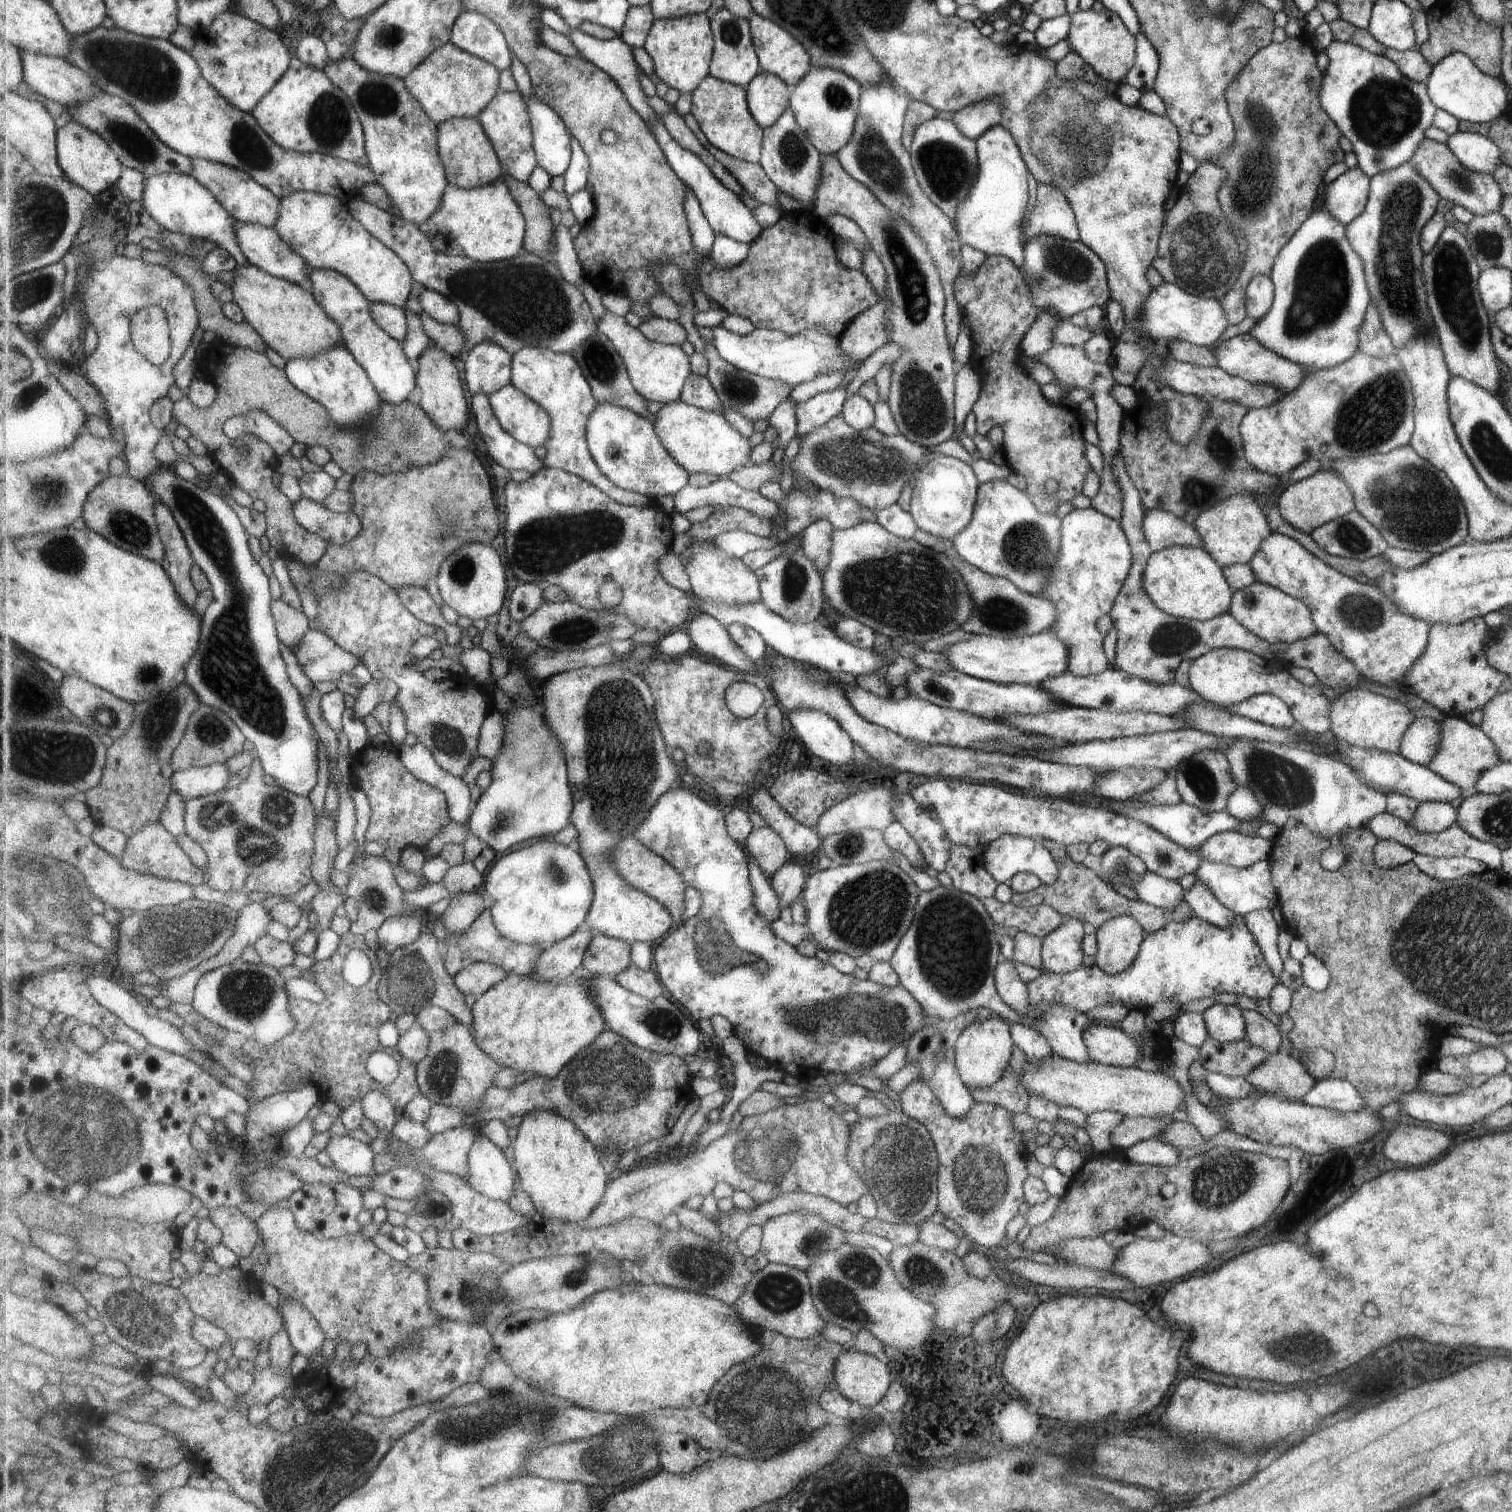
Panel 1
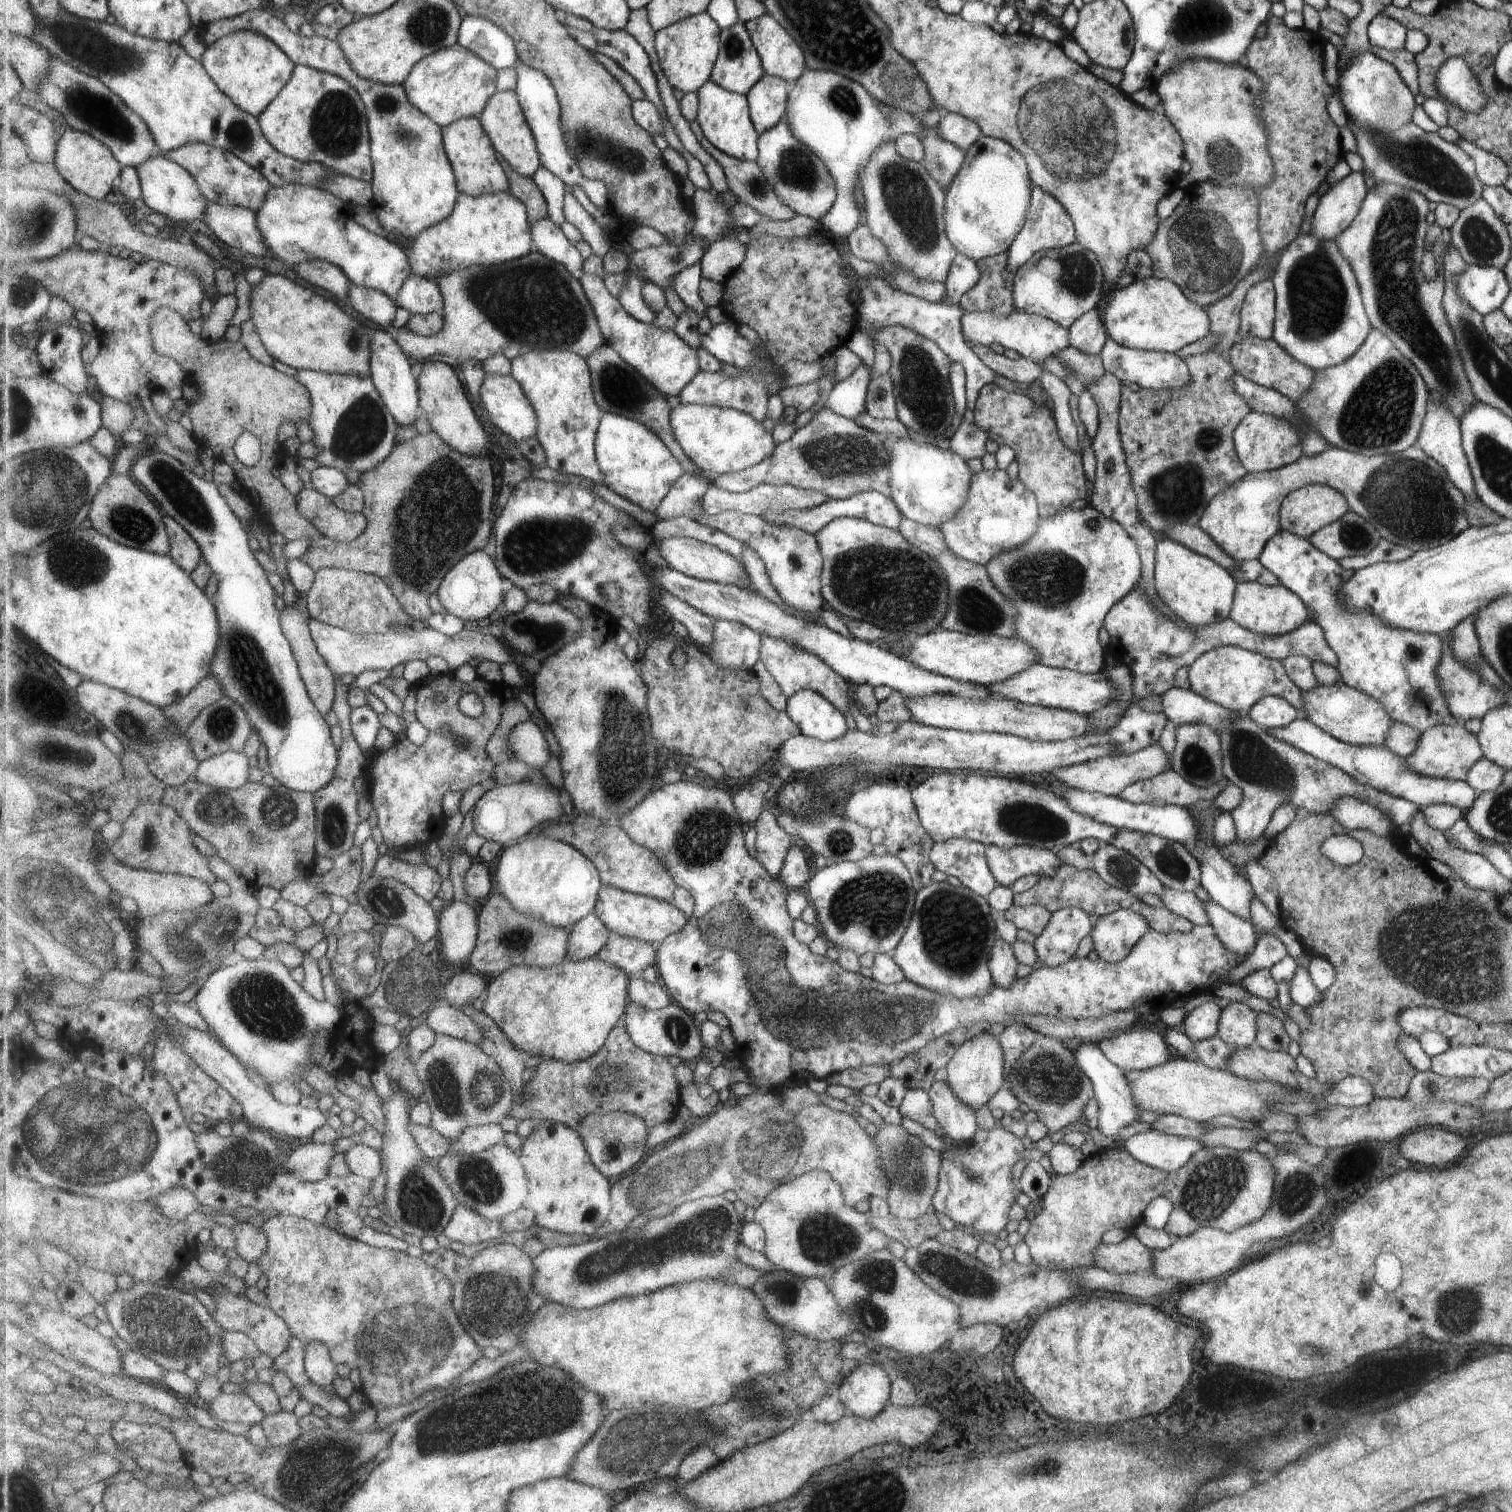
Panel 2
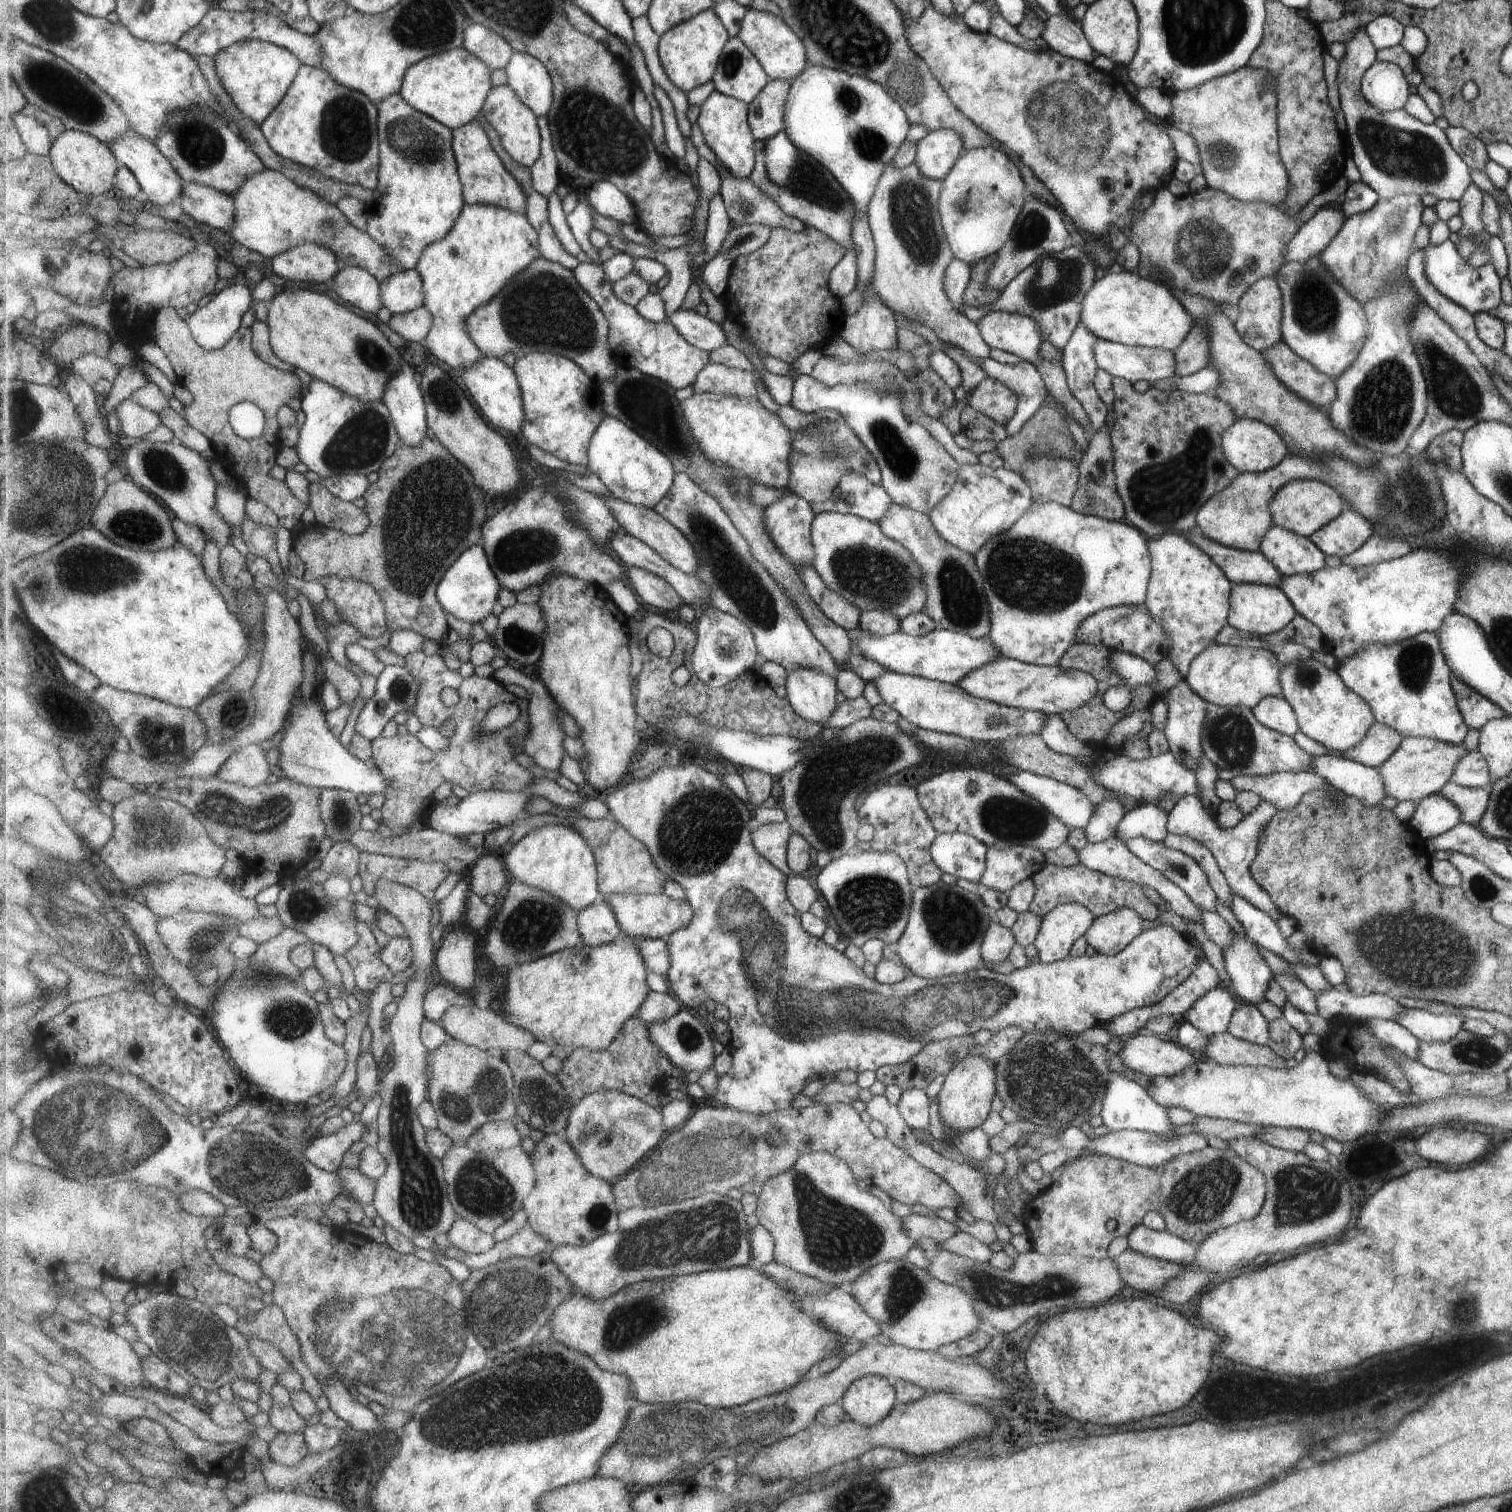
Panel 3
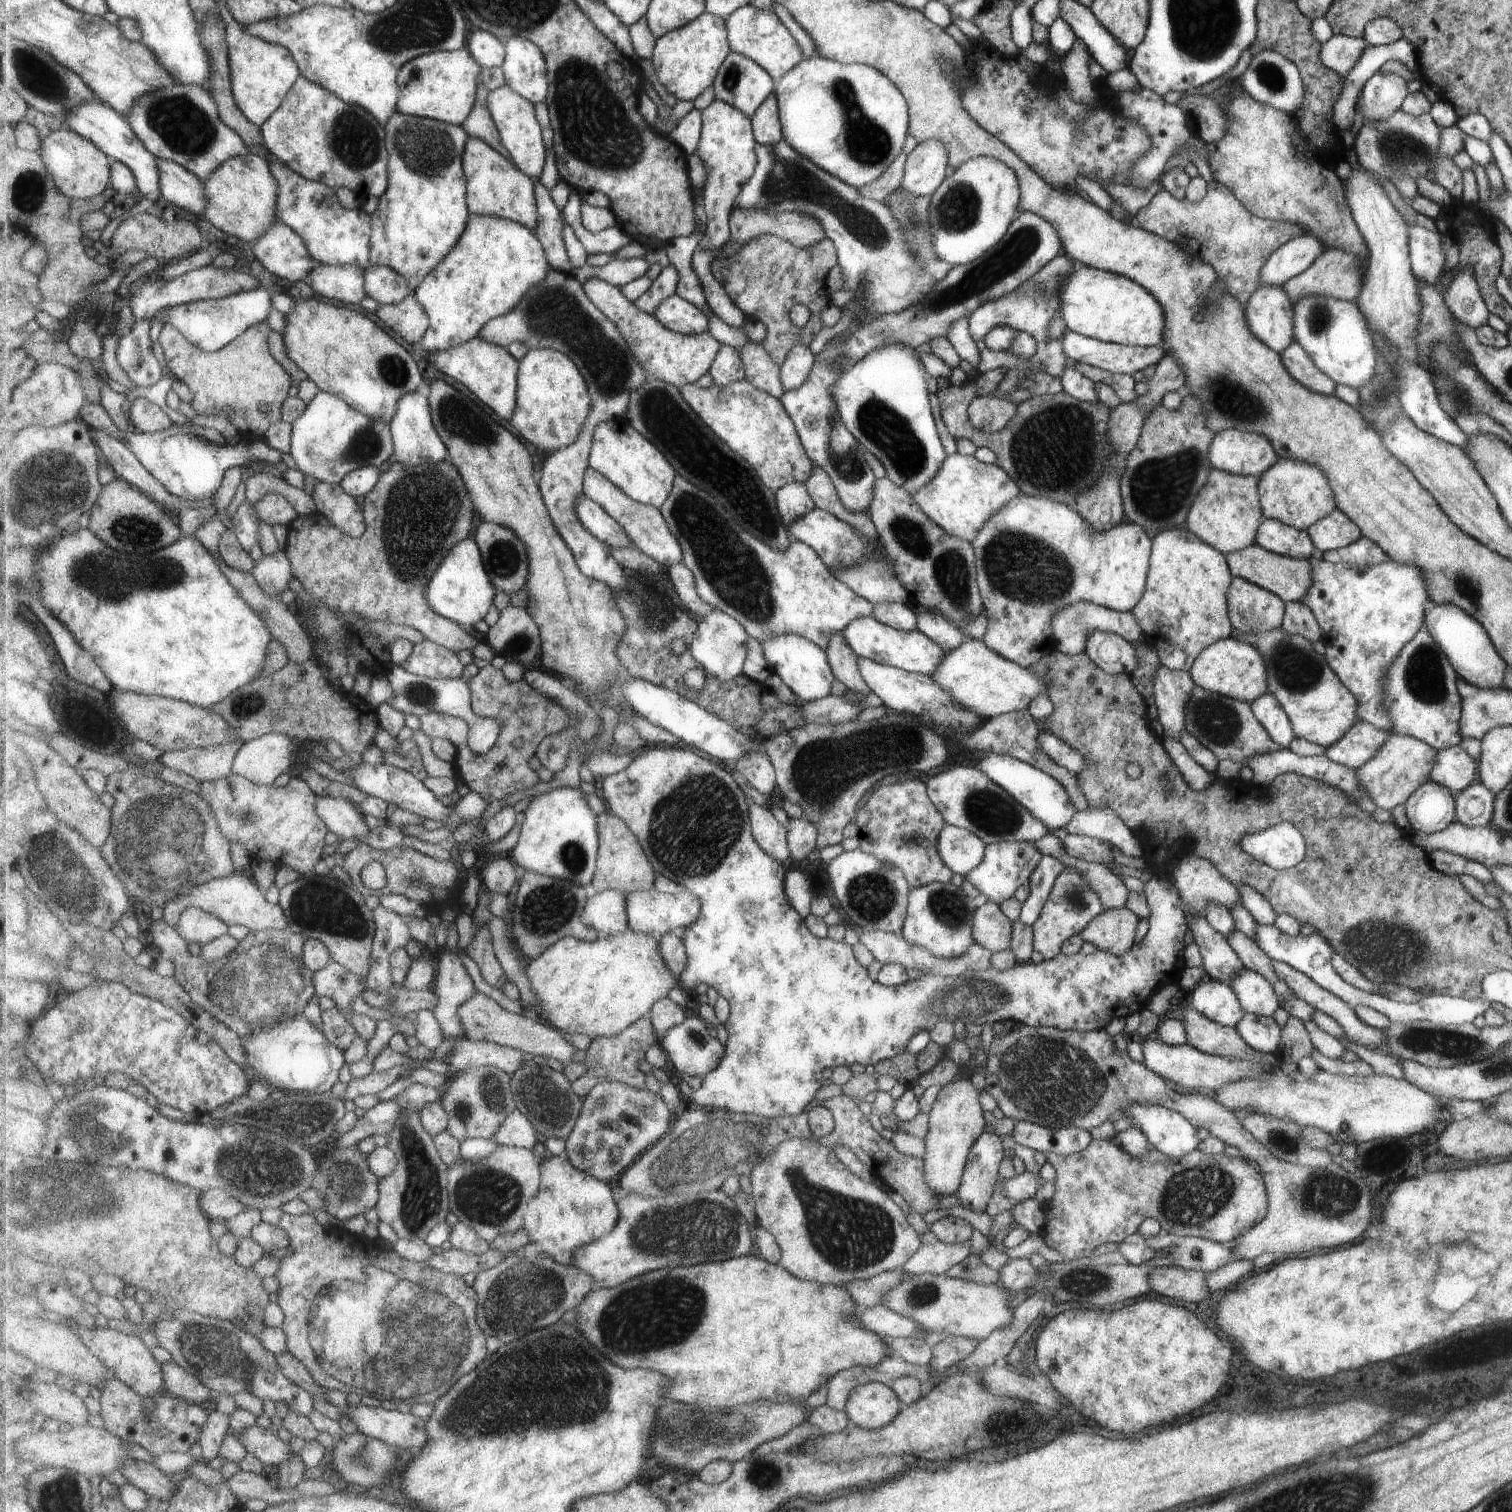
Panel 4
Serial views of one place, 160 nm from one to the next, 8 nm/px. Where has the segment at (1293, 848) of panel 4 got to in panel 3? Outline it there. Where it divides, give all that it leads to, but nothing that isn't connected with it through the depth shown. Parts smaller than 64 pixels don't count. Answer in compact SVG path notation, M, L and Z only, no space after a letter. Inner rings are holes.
M1183 795L1176 800L1175 806L1168 812L1166 829L1171 834L1187 835L1198 840L1205 848L1208 848L1225 877L1230 890L1244 898L1251 906L1258 908L1261 912L1268 914L1273 922L1281 917L1277 907L1271 902L1270 896L1253 880L1249 872L1249 865L1255 858L1258 849L1258 838L1263 827L1275 814L1276 808L1272 804L1261 801L1257 808L1245 815L1239 823L1230 829L1220 829L1213 818L1203 808L1195 795Z

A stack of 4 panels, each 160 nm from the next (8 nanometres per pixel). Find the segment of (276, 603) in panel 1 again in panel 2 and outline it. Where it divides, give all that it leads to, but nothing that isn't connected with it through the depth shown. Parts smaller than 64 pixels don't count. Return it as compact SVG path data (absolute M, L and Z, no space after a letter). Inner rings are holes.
M299 595L298 599L291 606L286 606L282 610L282 625L285 636L288 636L289 642L292 644L301 676L308 688L309 696L314 700L319 710L323 714L327 714L334 707L336 699L336 676L329 668L327 661L320 655L309 626L310 617L307 597Z

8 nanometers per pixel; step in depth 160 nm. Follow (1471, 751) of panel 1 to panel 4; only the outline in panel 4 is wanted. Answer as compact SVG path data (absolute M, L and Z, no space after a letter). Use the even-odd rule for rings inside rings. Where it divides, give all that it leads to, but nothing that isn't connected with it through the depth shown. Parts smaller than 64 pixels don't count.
M1389 734L1380 750L1355 772L1358 783L1366 788L1375 806L1389 811L1396 804L1404 803L1417 787L1429 781L1433 763L1436 763L1436 749L1425 744L1425 741L1407 735Z

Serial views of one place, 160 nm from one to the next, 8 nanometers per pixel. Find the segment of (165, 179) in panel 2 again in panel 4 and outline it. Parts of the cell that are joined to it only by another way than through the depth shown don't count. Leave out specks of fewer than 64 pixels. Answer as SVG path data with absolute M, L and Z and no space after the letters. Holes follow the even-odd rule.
M86 102L71 109L65 119L65 127L92 140L113 161L121 162L131 168L137 188L144 196L158 192L161 194L160 168L157 157L143 144L130 122L120 112L105 102Z

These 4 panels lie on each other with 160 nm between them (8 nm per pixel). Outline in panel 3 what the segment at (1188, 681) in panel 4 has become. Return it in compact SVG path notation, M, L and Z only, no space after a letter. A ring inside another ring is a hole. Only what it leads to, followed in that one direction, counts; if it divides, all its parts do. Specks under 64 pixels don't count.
M1185 680L1168 689L1163 694L1163 701L1166 702L1167 714L1166 725L1162 731L1168 742L1168 750L1187 770L1194 771L1198 767L1198 760L1204 754L1203 728L1204 723L1207 723L1207 702L1193 692Z

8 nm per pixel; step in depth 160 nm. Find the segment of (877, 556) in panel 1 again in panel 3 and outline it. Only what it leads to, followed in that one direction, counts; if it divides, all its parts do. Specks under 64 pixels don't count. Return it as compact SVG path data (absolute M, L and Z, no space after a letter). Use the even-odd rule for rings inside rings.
M829 511L815 513L811 524L815 549L812 564L827 587L861 611L880 610L896 619L922 611L927 599L922 570L904 545L885 536L876 522Z

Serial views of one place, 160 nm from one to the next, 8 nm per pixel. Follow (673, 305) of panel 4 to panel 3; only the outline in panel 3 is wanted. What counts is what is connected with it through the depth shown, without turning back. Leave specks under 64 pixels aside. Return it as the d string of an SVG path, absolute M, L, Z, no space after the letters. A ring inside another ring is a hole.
M679 309L667 320L671 321L691 344L697 345L704 351L713 352L727 345L727 334L721 323L695 310L691 312Z

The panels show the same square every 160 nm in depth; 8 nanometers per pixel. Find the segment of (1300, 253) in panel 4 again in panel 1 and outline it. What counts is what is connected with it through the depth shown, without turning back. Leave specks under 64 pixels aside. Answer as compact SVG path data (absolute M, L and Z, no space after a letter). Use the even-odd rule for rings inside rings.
M1358 166L1348 168L1325 186L1322 206L1338 223L1346 225L1364 210L1370 182Z

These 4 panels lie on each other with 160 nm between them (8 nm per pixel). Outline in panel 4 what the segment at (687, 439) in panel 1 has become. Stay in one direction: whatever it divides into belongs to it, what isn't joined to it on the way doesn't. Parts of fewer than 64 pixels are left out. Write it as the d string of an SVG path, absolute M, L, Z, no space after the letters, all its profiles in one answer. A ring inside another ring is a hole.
M746 378L729 386L712 384L700 388L695 385L689 383L679 387L685 400L736 453L741 454L757 469L770 489L778 491L789 483L804 483L811 475L812 461L809 460L796 424L781 399L757 388Z

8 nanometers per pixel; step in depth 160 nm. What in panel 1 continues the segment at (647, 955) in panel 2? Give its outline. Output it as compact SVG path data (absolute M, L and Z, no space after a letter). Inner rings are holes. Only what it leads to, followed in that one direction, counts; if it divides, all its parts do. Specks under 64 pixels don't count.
M595 933L582 966L597 976L616 977L631 965L631 941Z

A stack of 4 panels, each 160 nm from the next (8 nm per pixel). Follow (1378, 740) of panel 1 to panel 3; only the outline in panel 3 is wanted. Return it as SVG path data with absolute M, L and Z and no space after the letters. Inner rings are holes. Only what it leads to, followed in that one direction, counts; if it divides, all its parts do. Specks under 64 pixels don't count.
M1311 657L1292 665L1281 664L1280 687L1283 697L1296 713L1300 731L1329 751L1340 753L1359 744L1368 734L1369 727L1375 722L1372 709L1356 692L1353 692L1334 670L1328 670L1323 664Z

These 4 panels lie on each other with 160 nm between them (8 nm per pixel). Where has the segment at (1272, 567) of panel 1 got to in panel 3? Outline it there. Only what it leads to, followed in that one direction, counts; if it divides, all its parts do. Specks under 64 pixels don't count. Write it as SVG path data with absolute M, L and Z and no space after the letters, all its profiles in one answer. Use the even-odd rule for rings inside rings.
M1280 526L1269 527L1258 551L1271 562L1282 576L1300 575L1325 567L1325 554L1307 537L1299 536ZM1421 631L1408 639L1390 645L1370 644L1352 658L1343 659L1335 668L1341 680L1356 692L1372 709L1375 722L1389 725L1404 737L1429 737L1449 744L1464 742L1469 726L1460 715L1451 686L1451 669L1444 659L1439 637L1431 631Z

